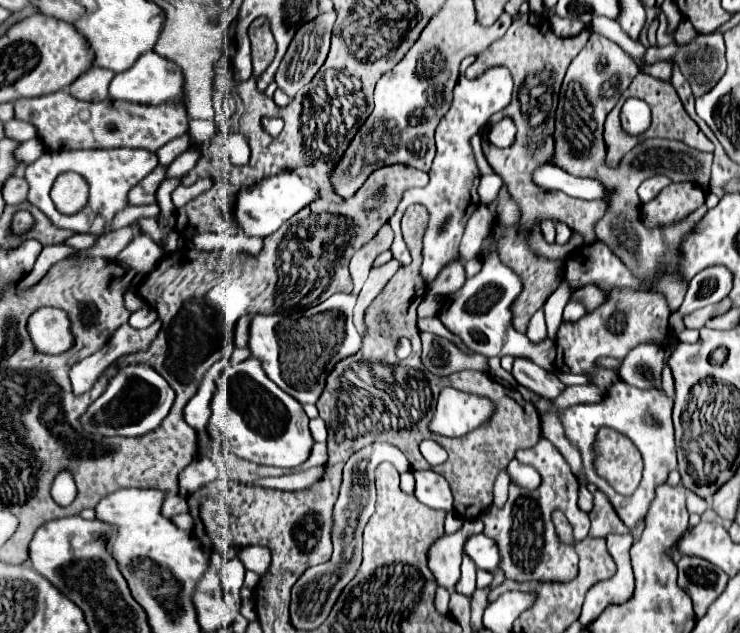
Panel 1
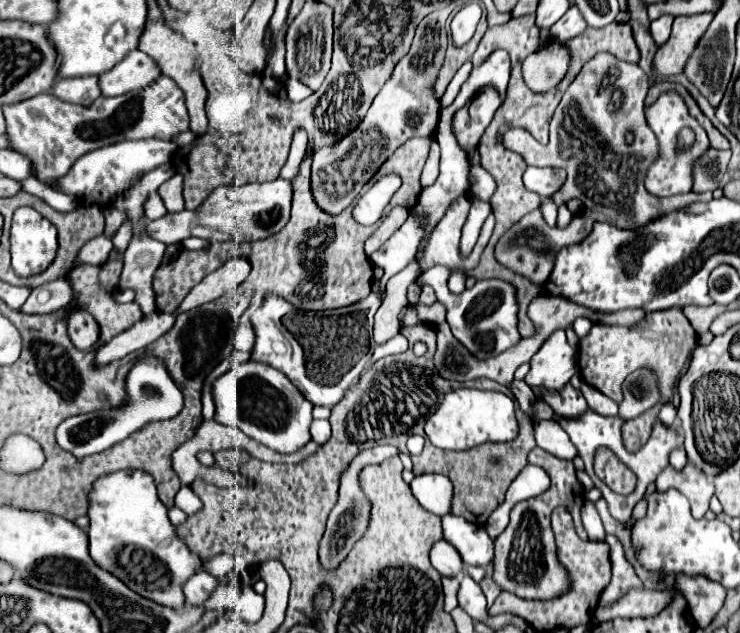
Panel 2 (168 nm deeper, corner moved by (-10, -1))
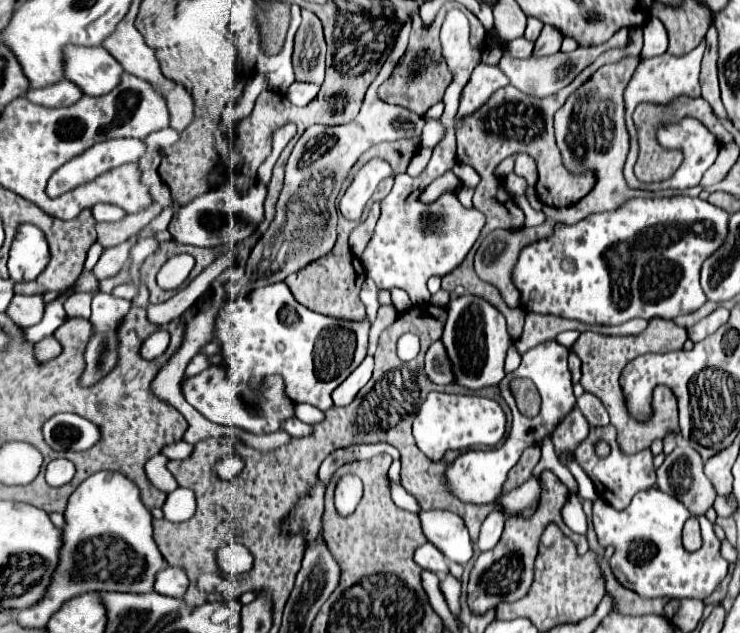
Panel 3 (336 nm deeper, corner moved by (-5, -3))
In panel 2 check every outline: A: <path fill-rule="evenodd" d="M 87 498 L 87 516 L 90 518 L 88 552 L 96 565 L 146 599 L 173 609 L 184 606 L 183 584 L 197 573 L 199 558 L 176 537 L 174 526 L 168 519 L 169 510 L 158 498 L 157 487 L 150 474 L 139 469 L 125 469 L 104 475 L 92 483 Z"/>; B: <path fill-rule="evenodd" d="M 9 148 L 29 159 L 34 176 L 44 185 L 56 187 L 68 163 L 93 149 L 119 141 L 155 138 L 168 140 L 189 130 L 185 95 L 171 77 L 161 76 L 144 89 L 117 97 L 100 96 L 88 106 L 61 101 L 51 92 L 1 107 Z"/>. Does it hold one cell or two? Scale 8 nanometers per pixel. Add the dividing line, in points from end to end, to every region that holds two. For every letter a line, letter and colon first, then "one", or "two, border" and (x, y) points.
A: one
B: one

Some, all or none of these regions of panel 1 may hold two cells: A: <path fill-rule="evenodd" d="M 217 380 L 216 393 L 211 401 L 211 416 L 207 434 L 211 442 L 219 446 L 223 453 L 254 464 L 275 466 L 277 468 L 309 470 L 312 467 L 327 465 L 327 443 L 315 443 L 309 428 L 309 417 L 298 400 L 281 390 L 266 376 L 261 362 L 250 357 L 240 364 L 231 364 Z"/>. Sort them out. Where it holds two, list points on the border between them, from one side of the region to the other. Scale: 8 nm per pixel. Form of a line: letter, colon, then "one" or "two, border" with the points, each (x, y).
A: two, border (315, 443), (311, 447), (308, 457), (296, 469)

